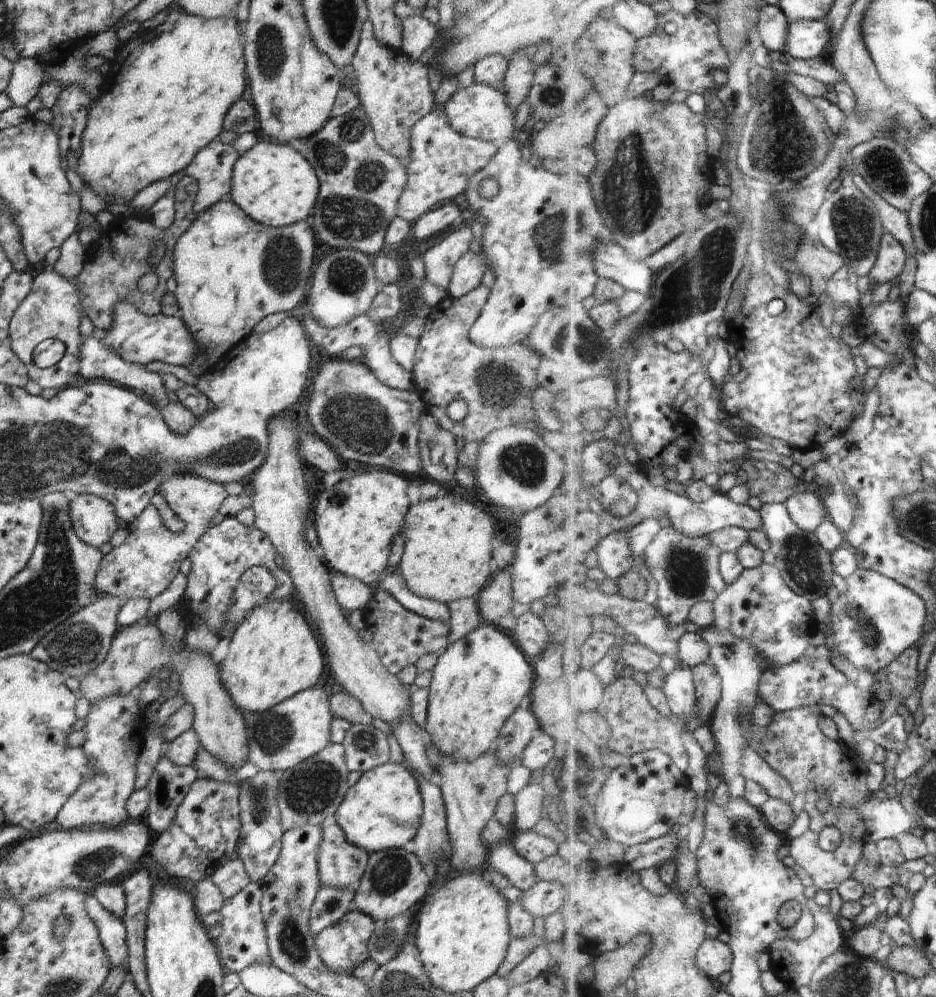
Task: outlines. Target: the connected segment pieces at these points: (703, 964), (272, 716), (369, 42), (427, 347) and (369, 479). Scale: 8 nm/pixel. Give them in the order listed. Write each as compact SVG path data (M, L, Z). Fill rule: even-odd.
M708 939L700 949L699 967L715 981L722 974L731 972L735 962L735 951L730 943L720 939Z
M313 687L286 698L265 712L244 712L247 727L248 758L260 771L292 770L296 764L318 754L330 743L332 714L329 697L322 688Z
M370 20L362 24L356 53L350 62L354 70L353 87L359 102L368 116L376 144L396 156L404 168L410 162L410 132L435 107L435 94L428 79L430 65L412 61L399 49L380 44L373 34Z
M481 283L465 296L448 296L431 308L414 355L411 374L416 392L425 403L426 412L434 413L440 427L465 443L482 442L488 434L506 426L530 427L545 439L554 440L541 428L531 403L532 391L539 386L536 374L539 354L525 342L487 348L476 346L469 338L470 328L481 314L488 296L489 288ZM455 400L462 400L468 406L468 414L460 422L450 420L443 412L448 402Z
M377 470L355 475L335 484L328 491L319 491L312 522L317 532L322 559L330 571L356 578L373 586L388 568L394 540L403 529L409 510L407 490L410 482L399 473Z

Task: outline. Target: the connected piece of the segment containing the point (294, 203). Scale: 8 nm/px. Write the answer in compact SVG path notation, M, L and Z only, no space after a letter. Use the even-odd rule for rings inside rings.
M258 142L236 160L232 174L232 189L228 197L255 222L268 227L283 228L306 221L318 199L319 187L318 178L312 166L303 158L302 152L297 152L288 144Z

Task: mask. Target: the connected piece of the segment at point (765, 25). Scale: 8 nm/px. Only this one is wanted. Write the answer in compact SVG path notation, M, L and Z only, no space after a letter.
M764 5L758 10L758 18L756 28L760 32L763 38L764 44L774 51L785 52L790 56L790 51L787 50L787 46L790 45L791 38L791 23L787 12L781 6L776 5Z

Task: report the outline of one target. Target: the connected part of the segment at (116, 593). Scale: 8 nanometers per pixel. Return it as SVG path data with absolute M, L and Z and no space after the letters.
M178 474L162 484L166 504L186 523L182 532L172 532L167 528L158 510L149 505L128 526L126 540L118 548L102 556L94 588L101 595L130 600L134 598L154 599L168 588L179 573L181 562L188 558L200 538L209 530L212 518L219 512L227 498L224 485L210 482L194 474Z

